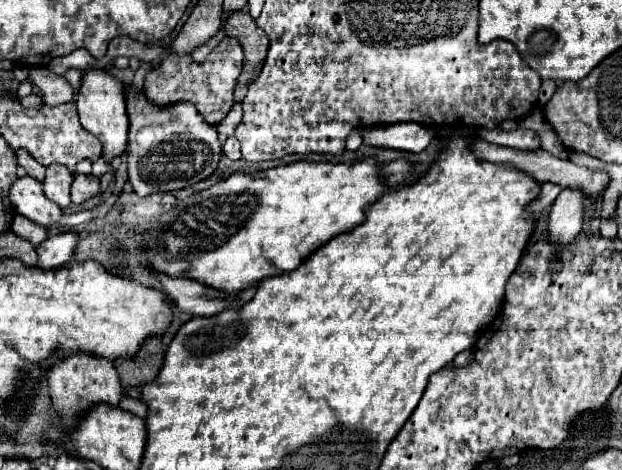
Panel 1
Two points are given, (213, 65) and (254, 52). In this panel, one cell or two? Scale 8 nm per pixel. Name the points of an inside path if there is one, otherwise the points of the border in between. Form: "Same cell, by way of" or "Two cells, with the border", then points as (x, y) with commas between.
Two cells, with the border (226, 36), (237, 39), (244, 53), (242, 71), (234, 88), (235, 101)

